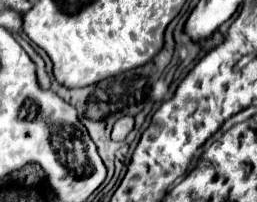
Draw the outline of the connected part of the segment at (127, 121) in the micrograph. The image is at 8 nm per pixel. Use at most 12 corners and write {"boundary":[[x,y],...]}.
{"boundary":[[134,117],[114,123],[112,139],[124,141],[134,127]]}

